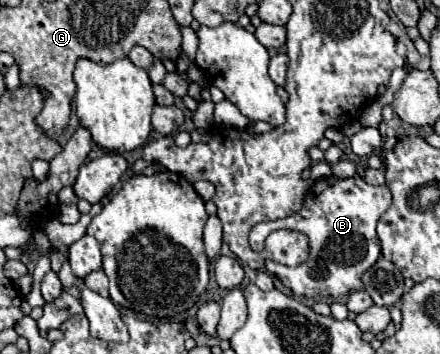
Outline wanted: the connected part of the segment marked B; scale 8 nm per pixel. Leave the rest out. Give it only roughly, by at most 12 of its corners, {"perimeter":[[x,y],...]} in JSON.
{"perimeter":[[321,178],[295,216],[251,228],[307,234],[299,268],[265,258],[295,296],[345,298],[381,254],[387,186]]}

